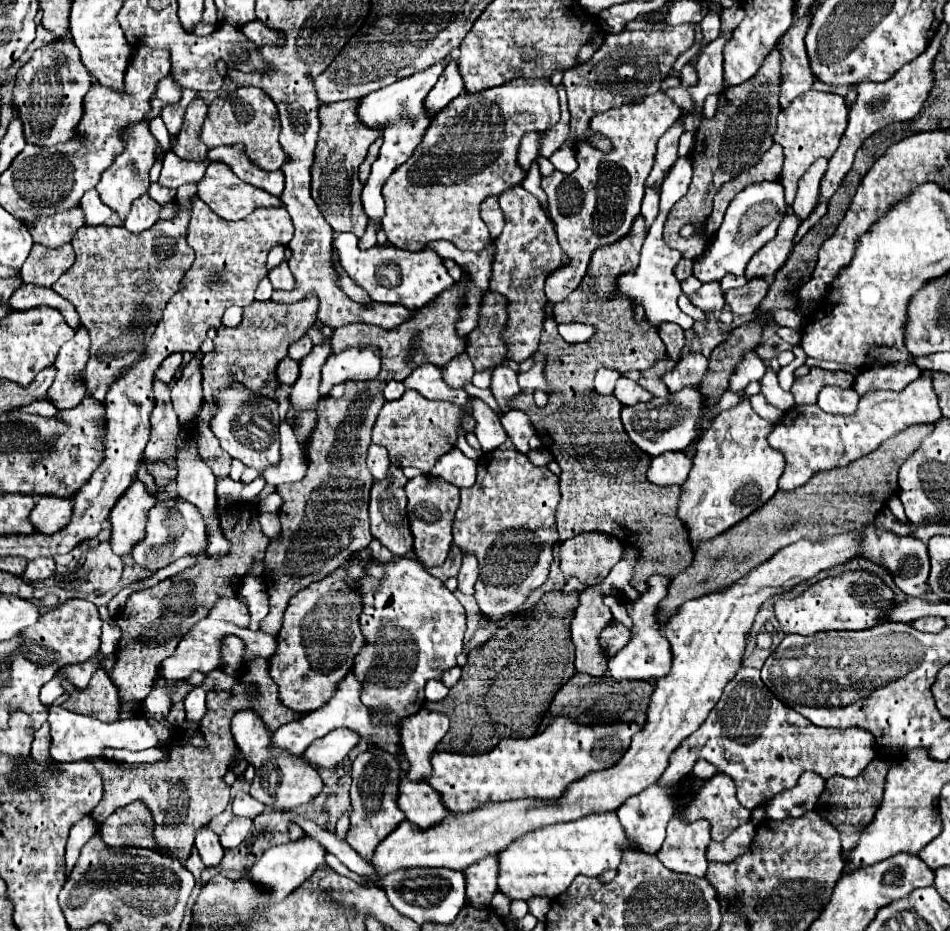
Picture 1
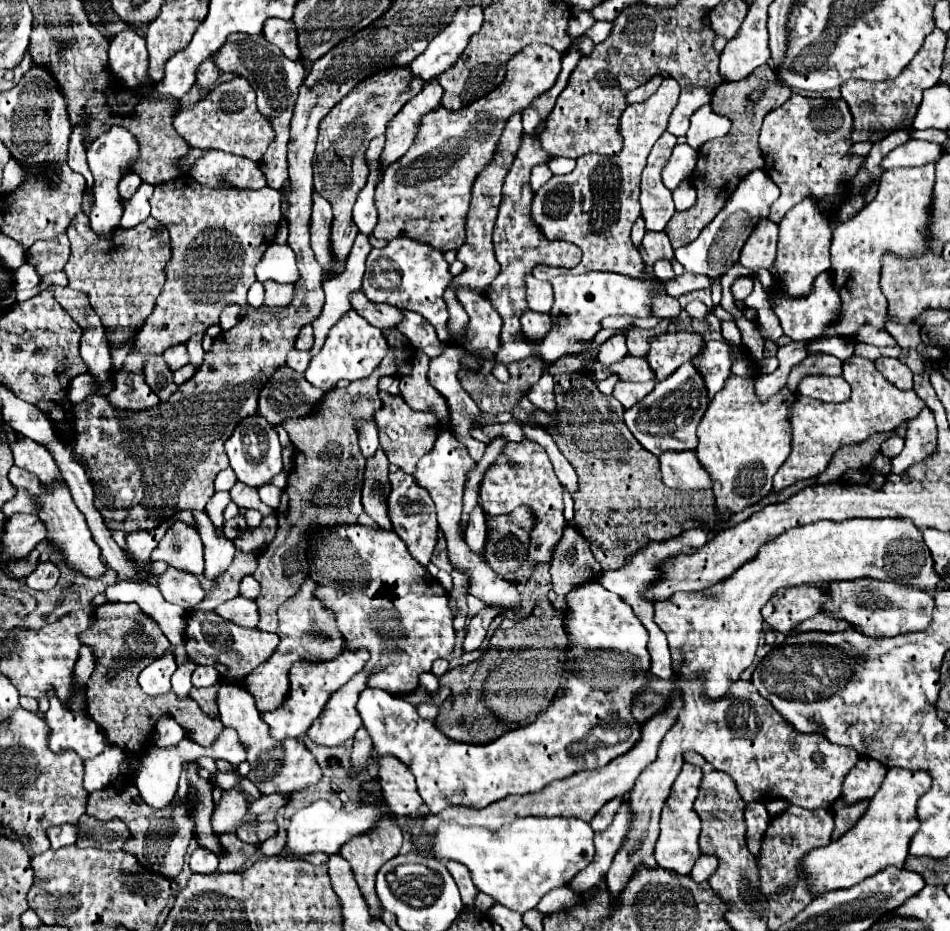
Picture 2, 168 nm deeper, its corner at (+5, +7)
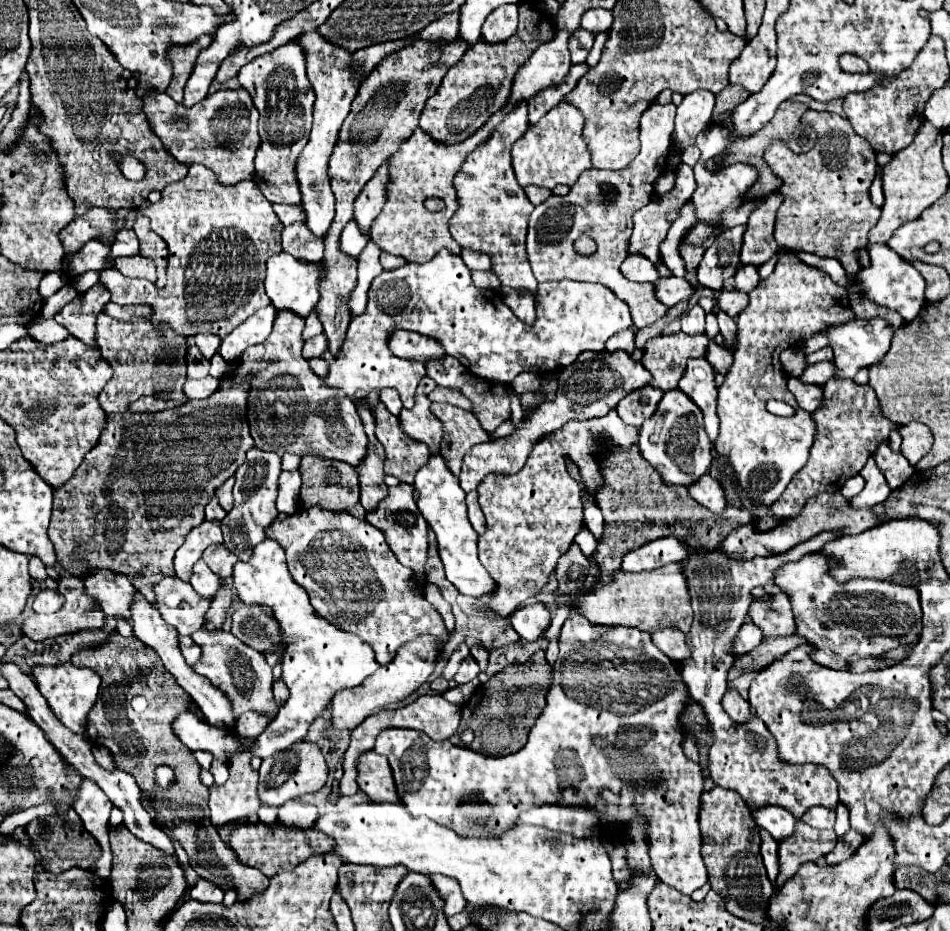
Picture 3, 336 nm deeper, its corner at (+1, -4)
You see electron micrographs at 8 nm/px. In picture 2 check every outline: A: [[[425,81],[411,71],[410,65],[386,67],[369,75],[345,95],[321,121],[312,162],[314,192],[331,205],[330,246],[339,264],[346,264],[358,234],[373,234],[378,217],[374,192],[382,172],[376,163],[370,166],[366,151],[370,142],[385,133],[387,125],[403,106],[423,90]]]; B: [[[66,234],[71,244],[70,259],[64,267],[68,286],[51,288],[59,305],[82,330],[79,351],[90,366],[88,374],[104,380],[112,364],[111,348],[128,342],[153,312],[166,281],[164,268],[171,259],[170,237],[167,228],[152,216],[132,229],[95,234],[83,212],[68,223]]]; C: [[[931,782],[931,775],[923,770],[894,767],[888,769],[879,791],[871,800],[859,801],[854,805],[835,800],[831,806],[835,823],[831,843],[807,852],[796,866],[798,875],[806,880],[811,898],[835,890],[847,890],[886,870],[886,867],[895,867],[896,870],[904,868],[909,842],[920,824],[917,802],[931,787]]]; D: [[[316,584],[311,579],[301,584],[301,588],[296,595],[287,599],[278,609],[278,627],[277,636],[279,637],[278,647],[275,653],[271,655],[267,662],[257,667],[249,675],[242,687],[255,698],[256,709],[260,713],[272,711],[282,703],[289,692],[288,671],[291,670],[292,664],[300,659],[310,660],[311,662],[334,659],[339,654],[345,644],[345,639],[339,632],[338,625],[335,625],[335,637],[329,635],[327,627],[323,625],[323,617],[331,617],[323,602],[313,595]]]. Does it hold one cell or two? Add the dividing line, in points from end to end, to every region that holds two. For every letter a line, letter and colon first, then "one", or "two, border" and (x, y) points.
A: two, border (370, 166), (366, 182), (356, 194), (351, 209), (352, 222), (359, 233)
B: two, border (67, 286), (81, 290), (88, 297), (90, 306), (100, 317), (110, 348)
C: two, border (869, 800), (866, 809), (856, 822), (836, 840), (832, 840)
D: one

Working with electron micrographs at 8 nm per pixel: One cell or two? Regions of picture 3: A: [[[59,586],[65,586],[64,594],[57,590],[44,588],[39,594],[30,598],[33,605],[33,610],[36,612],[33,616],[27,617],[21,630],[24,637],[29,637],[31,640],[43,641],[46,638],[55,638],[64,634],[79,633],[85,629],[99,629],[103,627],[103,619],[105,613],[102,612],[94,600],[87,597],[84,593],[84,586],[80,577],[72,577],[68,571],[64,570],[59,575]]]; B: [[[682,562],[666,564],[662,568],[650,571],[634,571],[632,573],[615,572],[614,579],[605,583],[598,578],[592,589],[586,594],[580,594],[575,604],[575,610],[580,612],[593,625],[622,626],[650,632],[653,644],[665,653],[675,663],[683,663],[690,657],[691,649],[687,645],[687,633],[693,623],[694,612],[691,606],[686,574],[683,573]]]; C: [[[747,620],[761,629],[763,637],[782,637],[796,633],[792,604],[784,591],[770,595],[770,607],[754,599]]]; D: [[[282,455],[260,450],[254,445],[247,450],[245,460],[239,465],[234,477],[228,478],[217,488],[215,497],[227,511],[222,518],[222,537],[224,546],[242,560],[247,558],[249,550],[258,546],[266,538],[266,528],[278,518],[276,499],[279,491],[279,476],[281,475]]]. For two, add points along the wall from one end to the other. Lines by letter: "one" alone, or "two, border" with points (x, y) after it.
A: two, border (63, 594), (63, 603), (59, 609), (50, 613), (36, 613)
B: two, border (651, 633), (668, 625), (674, 625), (686, 633)
C: one
D: two, border (234, 477), (231, 489), (233, 506), (228, 512)

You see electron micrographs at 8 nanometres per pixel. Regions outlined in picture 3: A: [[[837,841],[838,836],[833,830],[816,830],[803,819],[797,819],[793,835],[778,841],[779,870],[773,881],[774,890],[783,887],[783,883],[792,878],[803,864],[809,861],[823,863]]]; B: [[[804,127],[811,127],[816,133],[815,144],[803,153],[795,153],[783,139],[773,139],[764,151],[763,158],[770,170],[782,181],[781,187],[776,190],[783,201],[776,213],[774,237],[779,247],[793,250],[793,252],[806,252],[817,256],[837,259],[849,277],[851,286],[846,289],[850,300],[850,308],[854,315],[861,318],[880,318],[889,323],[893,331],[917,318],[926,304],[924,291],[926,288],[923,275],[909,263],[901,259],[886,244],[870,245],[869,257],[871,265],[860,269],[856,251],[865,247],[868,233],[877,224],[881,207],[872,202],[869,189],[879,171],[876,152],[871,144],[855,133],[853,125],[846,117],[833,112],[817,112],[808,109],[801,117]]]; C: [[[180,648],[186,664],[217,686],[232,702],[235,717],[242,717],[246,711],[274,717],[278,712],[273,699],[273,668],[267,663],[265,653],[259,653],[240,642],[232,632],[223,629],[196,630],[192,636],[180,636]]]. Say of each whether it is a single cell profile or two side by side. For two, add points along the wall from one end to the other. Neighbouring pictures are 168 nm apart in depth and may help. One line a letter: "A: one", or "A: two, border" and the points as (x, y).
A: one
B: two, border (860, 269), (855, 274), (855, 284), (860, 296), (892, 309), (904, 322)
C: two, border (191, 636), (191, 639), (201, 650), (194, 668)

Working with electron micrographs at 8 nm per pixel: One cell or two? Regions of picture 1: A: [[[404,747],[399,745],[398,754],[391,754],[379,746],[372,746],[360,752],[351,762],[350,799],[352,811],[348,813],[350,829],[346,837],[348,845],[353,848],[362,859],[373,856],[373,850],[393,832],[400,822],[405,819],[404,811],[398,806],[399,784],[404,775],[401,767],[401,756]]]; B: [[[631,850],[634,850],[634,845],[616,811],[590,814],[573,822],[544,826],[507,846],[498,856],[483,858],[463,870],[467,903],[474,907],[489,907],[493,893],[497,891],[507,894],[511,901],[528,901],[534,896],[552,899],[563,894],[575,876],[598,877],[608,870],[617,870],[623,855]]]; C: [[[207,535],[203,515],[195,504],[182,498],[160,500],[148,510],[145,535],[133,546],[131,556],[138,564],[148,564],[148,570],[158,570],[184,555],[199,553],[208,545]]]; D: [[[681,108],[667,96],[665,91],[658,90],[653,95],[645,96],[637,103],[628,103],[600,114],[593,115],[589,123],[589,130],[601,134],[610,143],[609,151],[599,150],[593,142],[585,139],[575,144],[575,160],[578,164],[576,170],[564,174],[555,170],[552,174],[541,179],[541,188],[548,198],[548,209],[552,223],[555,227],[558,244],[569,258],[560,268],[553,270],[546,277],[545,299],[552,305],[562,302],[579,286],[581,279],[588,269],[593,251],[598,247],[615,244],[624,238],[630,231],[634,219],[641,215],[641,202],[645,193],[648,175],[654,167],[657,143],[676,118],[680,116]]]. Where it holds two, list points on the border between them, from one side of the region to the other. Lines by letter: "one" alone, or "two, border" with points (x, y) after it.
A: one
B: two, border (498, 856), (496, 880), (498, 890)
C: one
D: one

